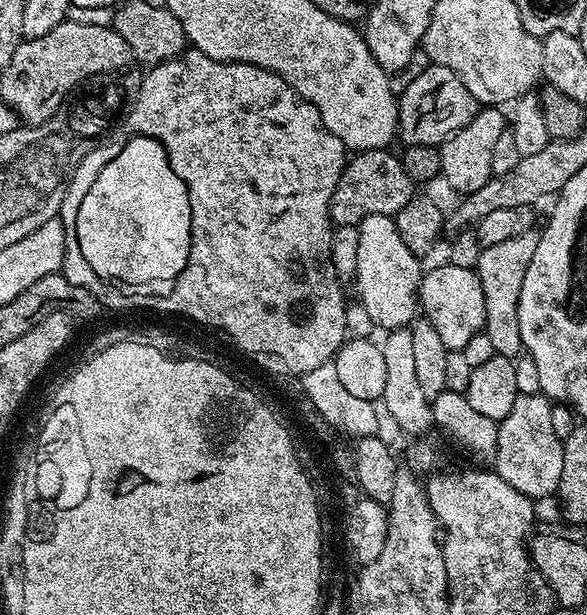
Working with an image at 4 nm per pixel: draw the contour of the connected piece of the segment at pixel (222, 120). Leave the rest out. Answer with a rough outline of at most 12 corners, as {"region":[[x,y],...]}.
{"region":[[144,74],[87,191],[185,191],[171,308],[302,373],[349,335],[348,158],[280,75]]}

